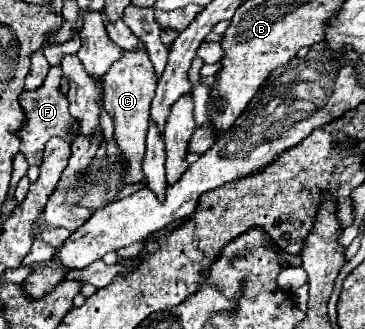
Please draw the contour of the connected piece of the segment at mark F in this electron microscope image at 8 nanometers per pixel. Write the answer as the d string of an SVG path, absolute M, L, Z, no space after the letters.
M52 66L48 72L48 78L44 80L44 86L40 86L40 90L34 92L22 92L20 94L20 106L24 110L24 124L18 130L18 138L20 138L20 152L24 154L24 158L28 160L28 164L36 164L40 166L42 162L42 154L44 154L44 146L52 136L58 138L66 138L70 134L70 128L74 124L74 118L68 112L68 98L66 94L60 90L62 84L62 68L60 66Z

